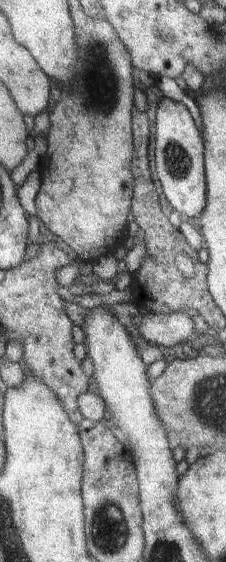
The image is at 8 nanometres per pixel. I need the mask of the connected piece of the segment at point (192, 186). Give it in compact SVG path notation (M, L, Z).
M164 97L156 104L155 161L156 172L168 202L182 218L199 218L208 206L206 146L189 109L176 100Z

